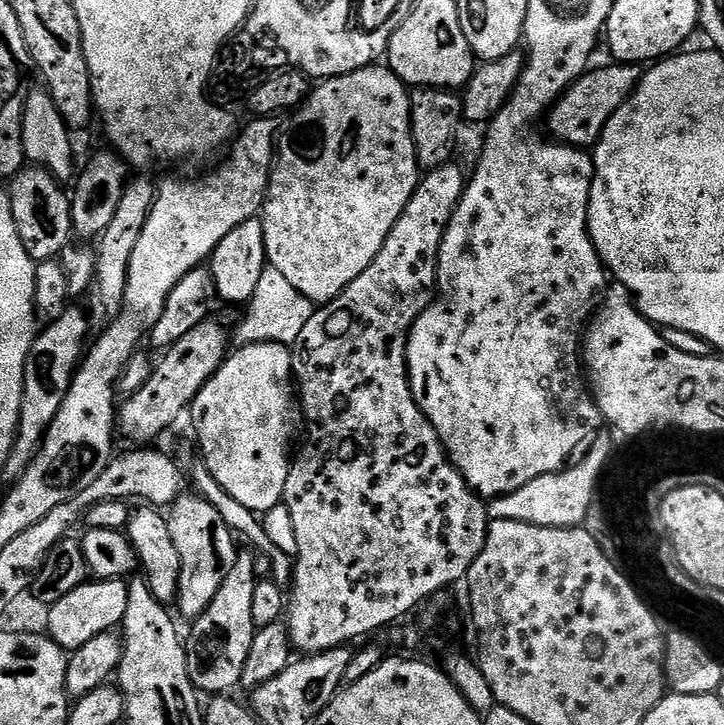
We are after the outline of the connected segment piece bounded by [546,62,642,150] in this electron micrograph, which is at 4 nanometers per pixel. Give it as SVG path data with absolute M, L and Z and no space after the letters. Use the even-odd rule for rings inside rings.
M608 62L605 68L594 68L585 71L580 79L575 80L571 88L552 105L546 116L548 128L553 132L551 135L557 141L571 144L573 148L588 150L595 145L608 119L632 95L642 75L641 69L635 64Z

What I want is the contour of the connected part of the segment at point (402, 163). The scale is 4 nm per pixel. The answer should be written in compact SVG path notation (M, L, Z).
M369 66L362 70L354 70L345 76L333 76L325 79L323 82L311 89L308 93L308 99L301 103L300 107L291 113L288 125L283 125L282 131L278 136L278 155L275 157L272 166L272 176L268 179L268 194L264 198L262 209L262 219L264 221L264 245L268 255L267 263L278 274L294 286L305 298L311 300L313 305L319 306L327 304L329 300L334 299L343 288L350 286L370 262L382 250L382 242L390 234L390 230L398 222L402 210L406 210L406 202L414 194L417 184L422 179L422 169L416 162L416 147L412 141L412 119L410 118L410 106L412 97L409 89L403 80L392 73L391 68L387 66Z

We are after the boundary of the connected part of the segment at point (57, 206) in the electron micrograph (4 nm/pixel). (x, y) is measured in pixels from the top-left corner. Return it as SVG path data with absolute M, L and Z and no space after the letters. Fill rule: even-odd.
M25 166L11 177L8 201L14 214L14 226L18 226L18 238L26 246L26 254L37 262L55 260L63 248L73 239L72 201L69 193L63 192L61 181L56 180L45 168Z

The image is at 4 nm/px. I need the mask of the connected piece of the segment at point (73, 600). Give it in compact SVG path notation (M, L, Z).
M89 579L70 590L66 598L58 598L58 602L51 604L47 635L65 653L77 652L79 648L86 646L86 642L90 642L90 638L98 638L98 634L119 629L123 625L127 597L128 585L123 579Z

